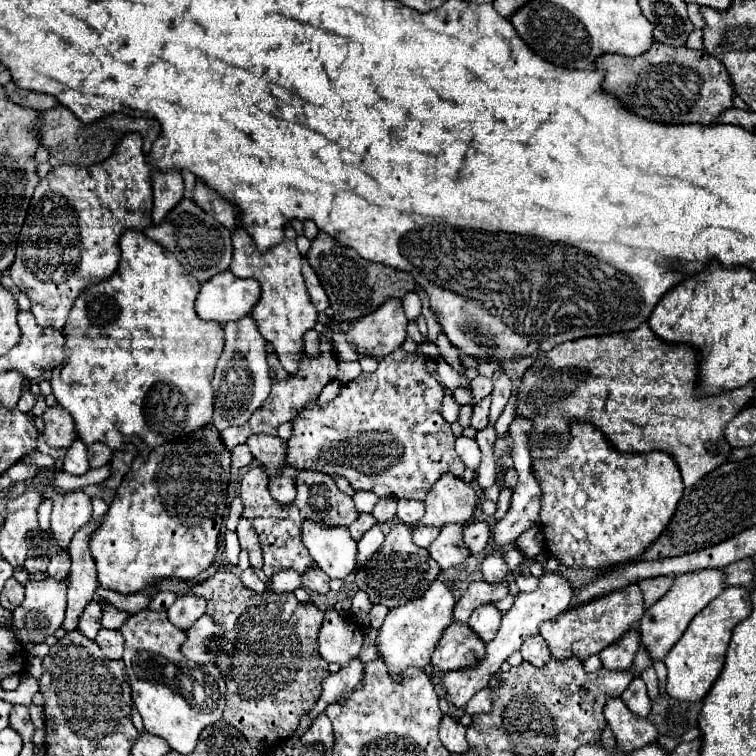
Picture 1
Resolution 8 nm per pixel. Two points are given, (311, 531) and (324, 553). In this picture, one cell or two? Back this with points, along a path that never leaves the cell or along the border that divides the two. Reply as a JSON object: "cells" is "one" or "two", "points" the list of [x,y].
{"cells":"one","points":[[319,542]]}

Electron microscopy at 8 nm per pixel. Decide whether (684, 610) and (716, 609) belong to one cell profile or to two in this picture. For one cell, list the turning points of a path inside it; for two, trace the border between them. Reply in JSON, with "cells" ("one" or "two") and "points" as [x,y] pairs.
{"cells":"two","points":[[663,661],[665,656],[671,651],[671,648],[681,639],[691,620],[727,587]]}

